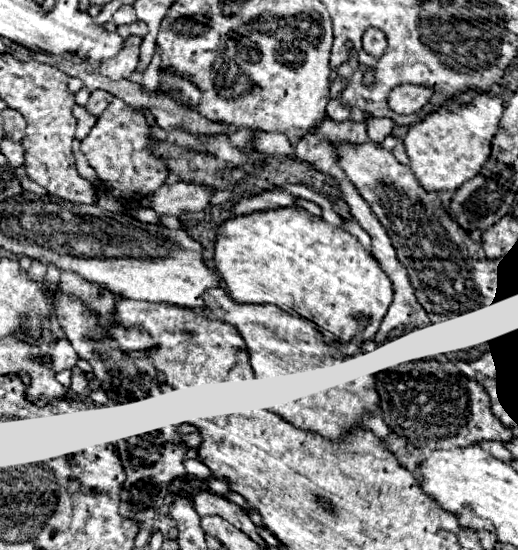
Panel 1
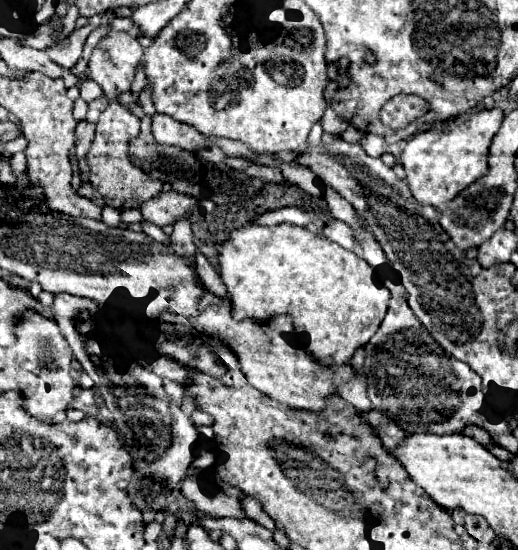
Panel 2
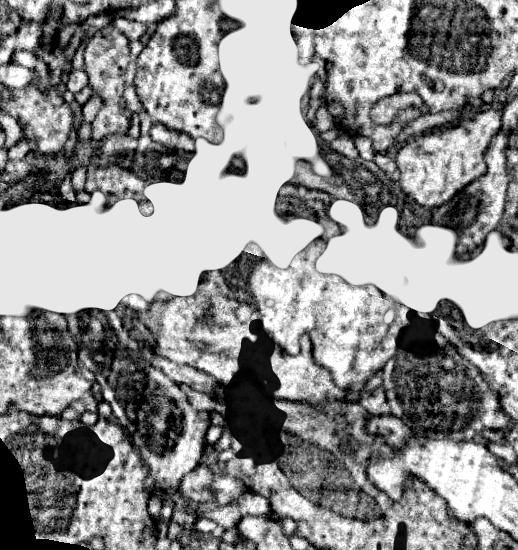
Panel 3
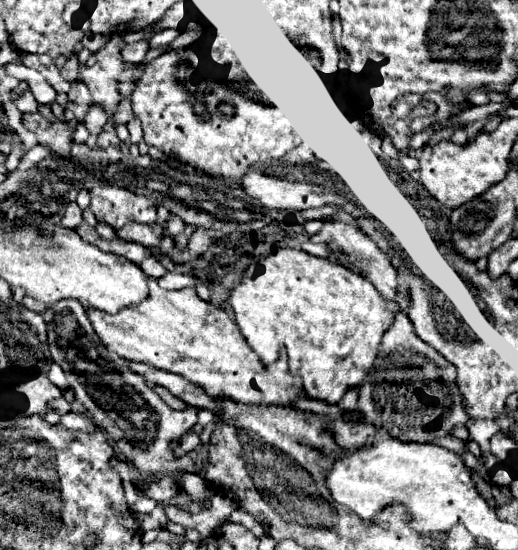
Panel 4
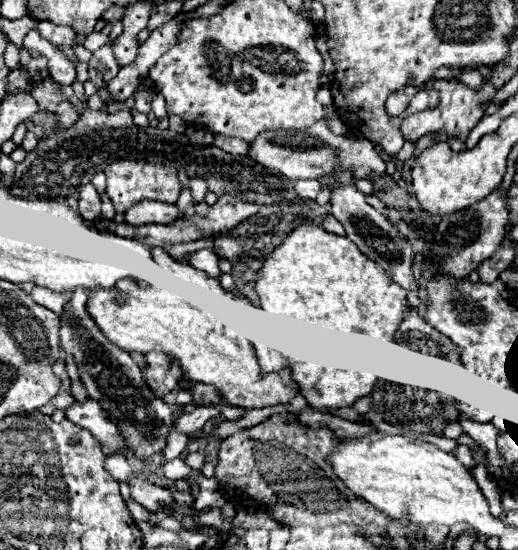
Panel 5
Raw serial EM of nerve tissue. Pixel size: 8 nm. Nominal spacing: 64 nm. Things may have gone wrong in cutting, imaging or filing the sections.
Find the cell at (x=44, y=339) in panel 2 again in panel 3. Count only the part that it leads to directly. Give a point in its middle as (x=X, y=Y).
(x=35, y=368)

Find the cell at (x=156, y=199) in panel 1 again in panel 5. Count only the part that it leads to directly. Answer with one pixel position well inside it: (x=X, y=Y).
(x=148, y=212)

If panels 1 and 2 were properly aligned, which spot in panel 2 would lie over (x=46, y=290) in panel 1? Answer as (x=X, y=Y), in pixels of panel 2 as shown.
(x=58, y=308)

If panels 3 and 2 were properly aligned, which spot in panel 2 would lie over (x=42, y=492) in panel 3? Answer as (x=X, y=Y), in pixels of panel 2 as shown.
(x=36, y=492)

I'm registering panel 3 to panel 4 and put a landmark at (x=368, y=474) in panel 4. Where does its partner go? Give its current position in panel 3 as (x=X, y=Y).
(x=398, y=463)

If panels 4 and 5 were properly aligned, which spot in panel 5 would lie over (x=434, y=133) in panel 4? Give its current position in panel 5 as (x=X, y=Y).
(x=432, y=131)

